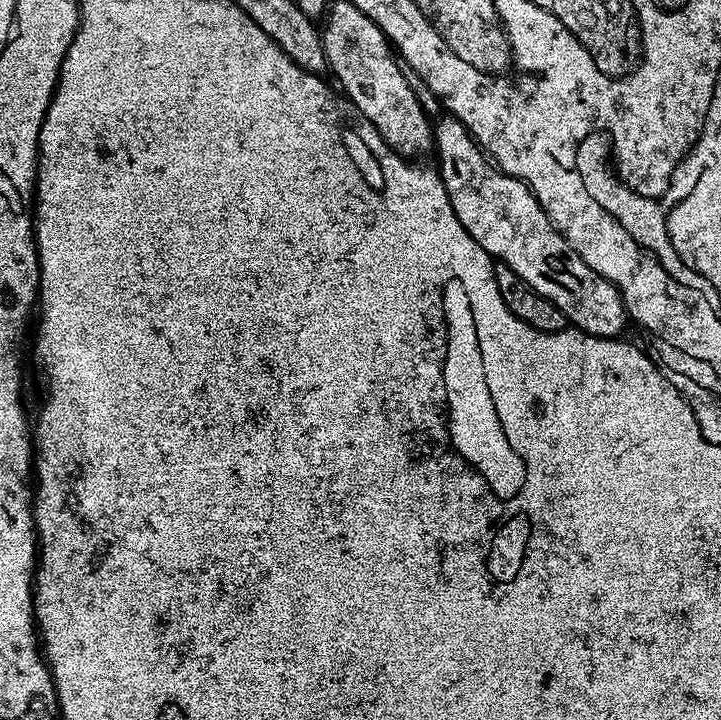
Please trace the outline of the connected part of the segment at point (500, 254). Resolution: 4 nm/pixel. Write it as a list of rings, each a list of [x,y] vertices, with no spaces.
[[[441,115],[440,121],[434,124],[434,157],[438,165],[440,180],[444,183],[446,194],[450,198],[450,206],[454,206],[454,214],[462,226],[466,226],[466,234],[486,250],[493,261],[510,266],[522,282],[526,282],[538,295],[546,298],[562,314],[566,314],[569,325],[581,328],[595,336],[616,338],[626,325],[624,299],[615,284],[612,284],[602,274],[590,270],[586,262],[570,246],[568,239],[550,222],[550,218],[542,210],[538,198],[529,190],[527,184],[518,178],[507,176],[501,168],[489,160],[483,148],[477,144],[476,139],[453,116]]]

